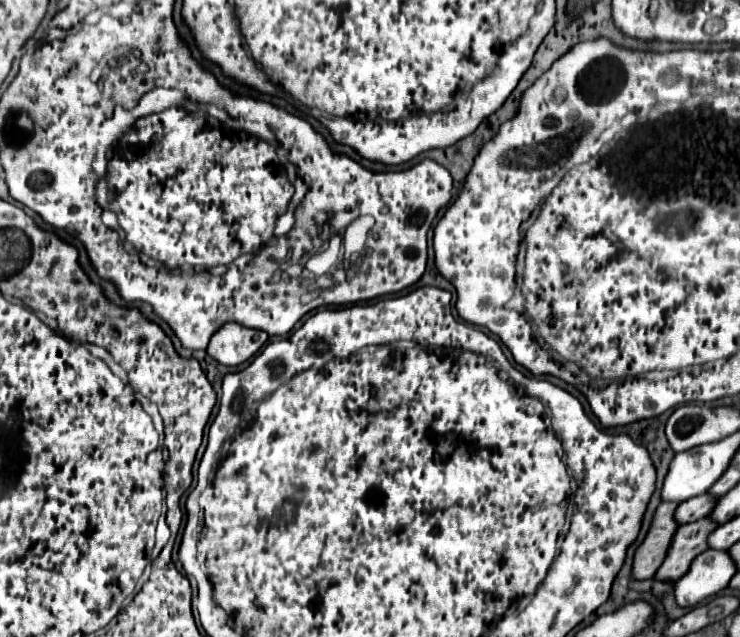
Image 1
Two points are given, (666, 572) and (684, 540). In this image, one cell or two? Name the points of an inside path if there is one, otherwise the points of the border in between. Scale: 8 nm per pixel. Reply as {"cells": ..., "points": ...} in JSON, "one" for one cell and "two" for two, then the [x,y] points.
{"cells":"one","points":[[676,556]]}

